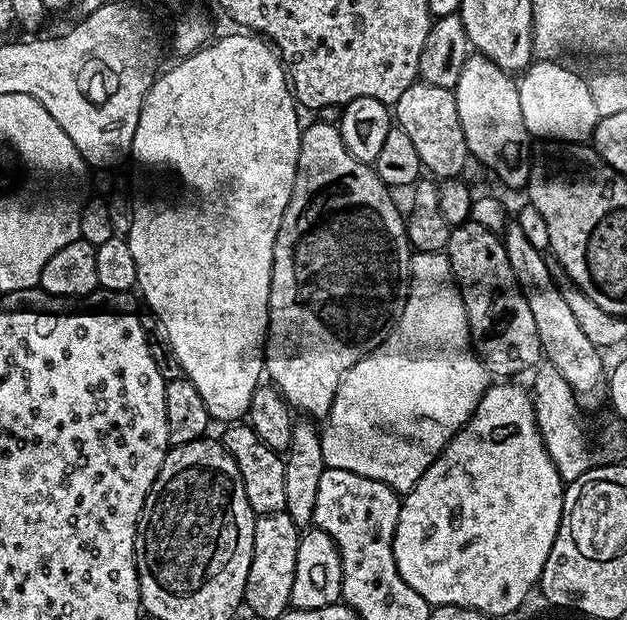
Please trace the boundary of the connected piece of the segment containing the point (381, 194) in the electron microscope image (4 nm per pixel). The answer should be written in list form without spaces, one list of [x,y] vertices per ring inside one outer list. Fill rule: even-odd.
[[[318,121],[311,122],[301,133],[301,152],[297,162],[297,176],[291,193],[291,201],[283,213],[283,221],[279,225],[279,233],[275,237],[273,250],[273,268],[271,269],[271,285],[269,286],[269,333],[265,337],[265,369],[268,382],[279,388],[290,408],[321,421],[328,416],[335,393],[343,381],[346,371],[350,371],[361,358],[372,353],[385,338],[391,334],[401,318],[405,302],[409,300],[410,256],[409,235],[405,231],[403,211],[397,208],[392,199],[390,188],[377,176],[370,164],[359,162],[343,145],[340,130],[331,124]]]

